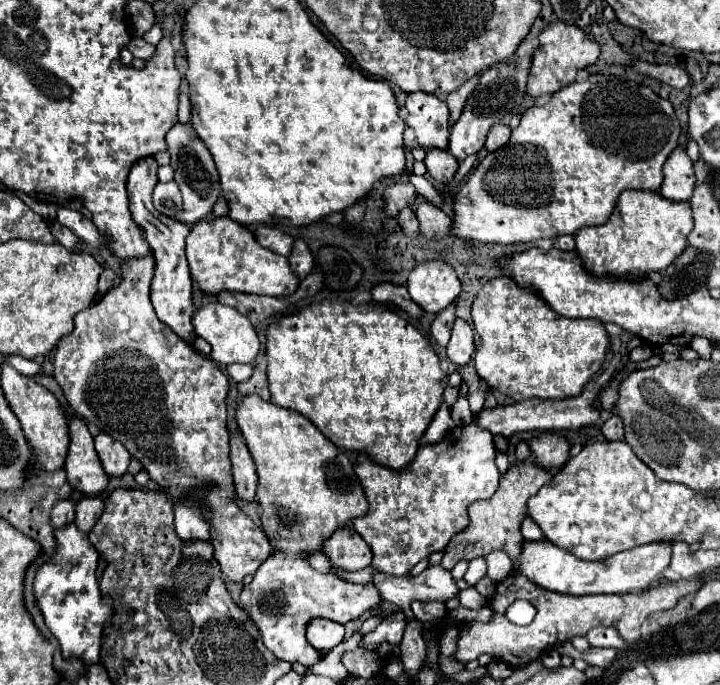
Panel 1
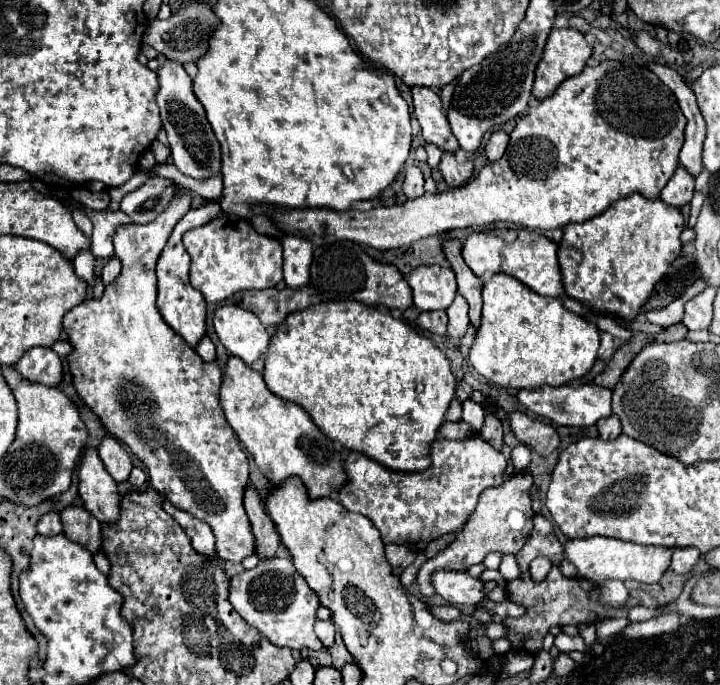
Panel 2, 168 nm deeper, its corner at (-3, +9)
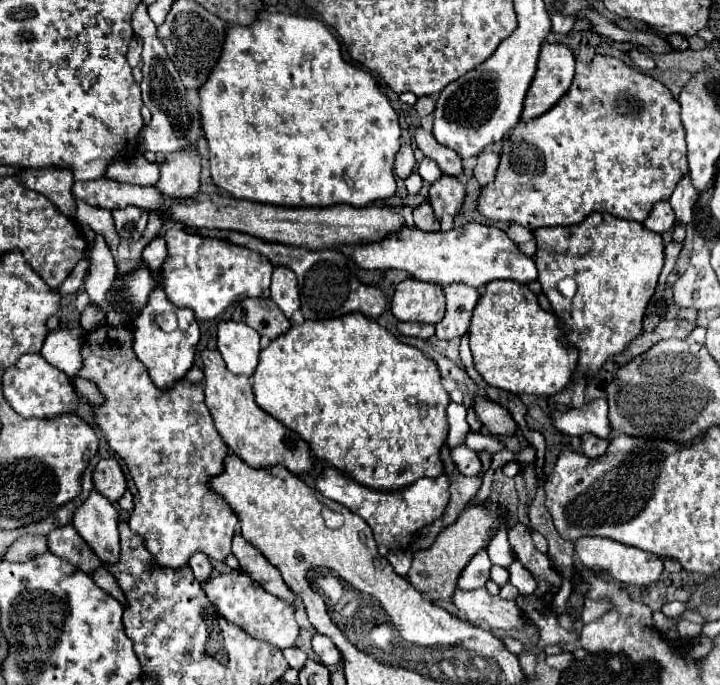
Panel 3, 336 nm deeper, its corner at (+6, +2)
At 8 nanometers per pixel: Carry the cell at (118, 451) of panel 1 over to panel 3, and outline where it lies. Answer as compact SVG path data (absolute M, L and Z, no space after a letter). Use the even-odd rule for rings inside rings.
M101 459L97 463L93 473L93 483L95 483L95 489L111 503L119 501L127 489L123 469L115 459Z

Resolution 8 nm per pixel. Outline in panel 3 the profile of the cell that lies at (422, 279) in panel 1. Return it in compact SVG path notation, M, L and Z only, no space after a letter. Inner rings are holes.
M407 277L395 289L391 299L391 313L399 321L419 321L437 325L445 313L443 289L439 285L419 283Z

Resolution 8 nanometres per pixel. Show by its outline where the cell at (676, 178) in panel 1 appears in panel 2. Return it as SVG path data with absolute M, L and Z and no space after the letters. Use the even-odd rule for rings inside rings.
M678 164L674 176L664 186L660 198L664 202L680 208L692 200L692 194L694 194L694 178L692 178L692 174L688 174L688 170L682 164Z

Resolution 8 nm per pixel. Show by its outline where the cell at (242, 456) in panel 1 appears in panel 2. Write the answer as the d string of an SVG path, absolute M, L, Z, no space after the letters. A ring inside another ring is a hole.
M248 482L244 488L244 506L246 506L246 514L252 524L252 532L256 536L256 546L258 546L256 552L268 558L276 556L278 546L280 546L280 536L274 528L272 518L266 514L260 494L252 482Z

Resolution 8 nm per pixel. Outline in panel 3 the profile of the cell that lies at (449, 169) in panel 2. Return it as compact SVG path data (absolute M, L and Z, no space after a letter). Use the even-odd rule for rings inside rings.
M443 175L429 189L429 201L433 205L437 219L441 219L443 215L451 217L461 215L463 199L465 199L465 185L457 177Z

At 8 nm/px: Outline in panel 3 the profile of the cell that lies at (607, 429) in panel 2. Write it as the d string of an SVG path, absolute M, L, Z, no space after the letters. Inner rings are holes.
M583 435L581 437L581 451L587 457L601 457L607 451L607 445L609 445L609 441L599 439L595 435Z

